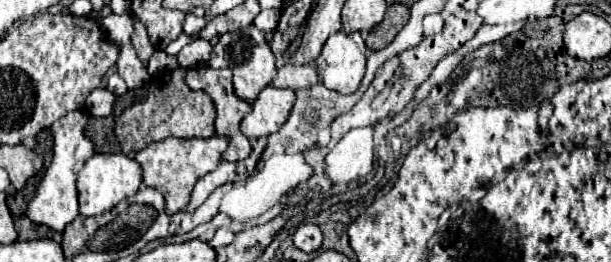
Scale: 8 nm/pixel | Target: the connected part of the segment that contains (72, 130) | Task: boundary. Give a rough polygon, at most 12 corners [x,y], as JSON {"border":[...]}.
{"border":[[89,112],[51,124],[53,160],[27,216],[51,230],[79,216],[75,180],[95,154]]}

